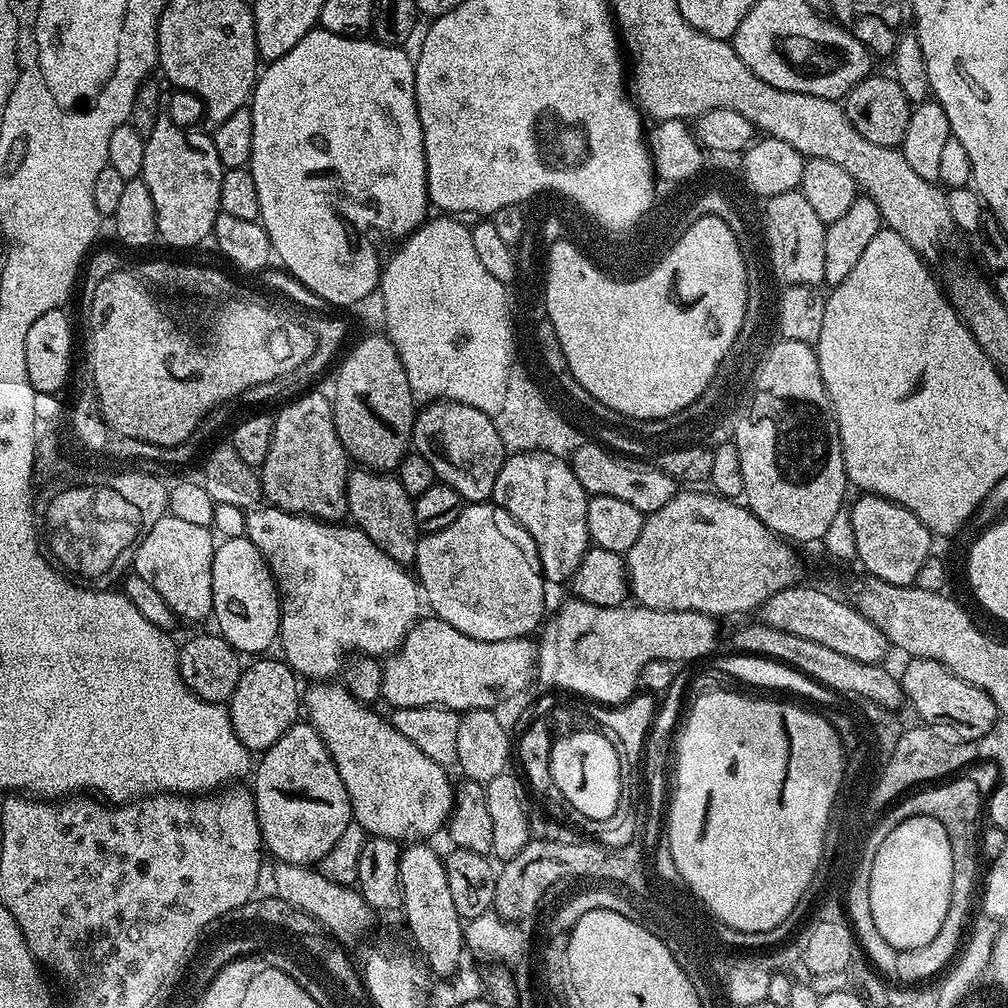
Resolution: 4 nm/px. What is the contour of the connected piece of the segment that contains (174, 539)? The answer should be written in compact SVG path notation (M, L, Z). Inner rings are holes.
M166 514L149 532L145 532L135 545L136 568L135 575L146 578L158 594L162 594L162 599L166 601L166 606L181 621L184 620L204 620L212 616L212 599L214 590L212 589L212 567L214 566L214 554L216 553L217 541L212 540L213 533L202 526L194 526L194 522L185 522L183 518Z

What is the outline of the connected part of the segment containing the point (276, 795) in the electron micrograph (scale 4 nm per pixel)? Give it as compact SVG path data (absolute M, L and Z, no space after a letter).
M297 722L278 738L259 757L254 768L256 776L256 817L260 823L260 833L264 839L265 849L277 857L277 861L286 864L315 865L324 857L326 850L338 842L342 830L353 823L352 802L346 794L346 786L339 777L327 746L308 722Z

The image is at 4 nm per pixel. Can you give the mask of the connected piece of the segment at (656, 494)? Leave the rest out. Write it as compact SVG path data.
M584 442L578 446L570 463L578 482L582 482L584 491L589 497L622 498L622 502L630 502L634 510L645 514L662 510L662 506L666 506L666 502L670 502L670 498L674 498L677 494L676 480L670 478L670 474L662 474L662 470L656 469L654 465L643 459L642 461L632 459L613 454L603 443Z

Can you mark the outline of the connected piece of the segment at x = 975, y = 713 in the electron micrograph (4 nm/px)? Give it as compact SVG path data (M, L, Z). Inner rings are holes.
M912 658L907 661L904 673L899 673L900 689L904 692L905 701L921 716L925 725L943 730L953 737L980 742L980 739L991 733L996 725L998 713L996 704L978 686L958 678L946 666L930 658ZM945 728L945 729L944 729Z

